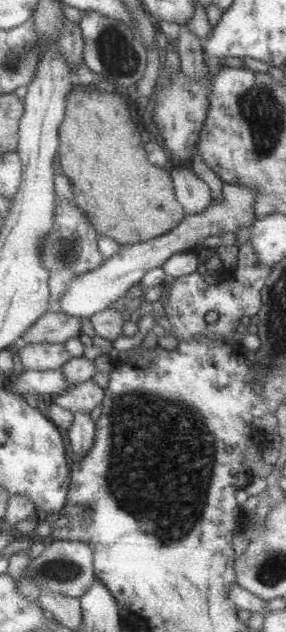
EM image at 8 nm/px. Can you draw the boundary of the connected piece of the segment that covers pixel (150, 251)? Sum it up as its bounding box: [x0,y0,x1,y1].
[58,182,255,317]

